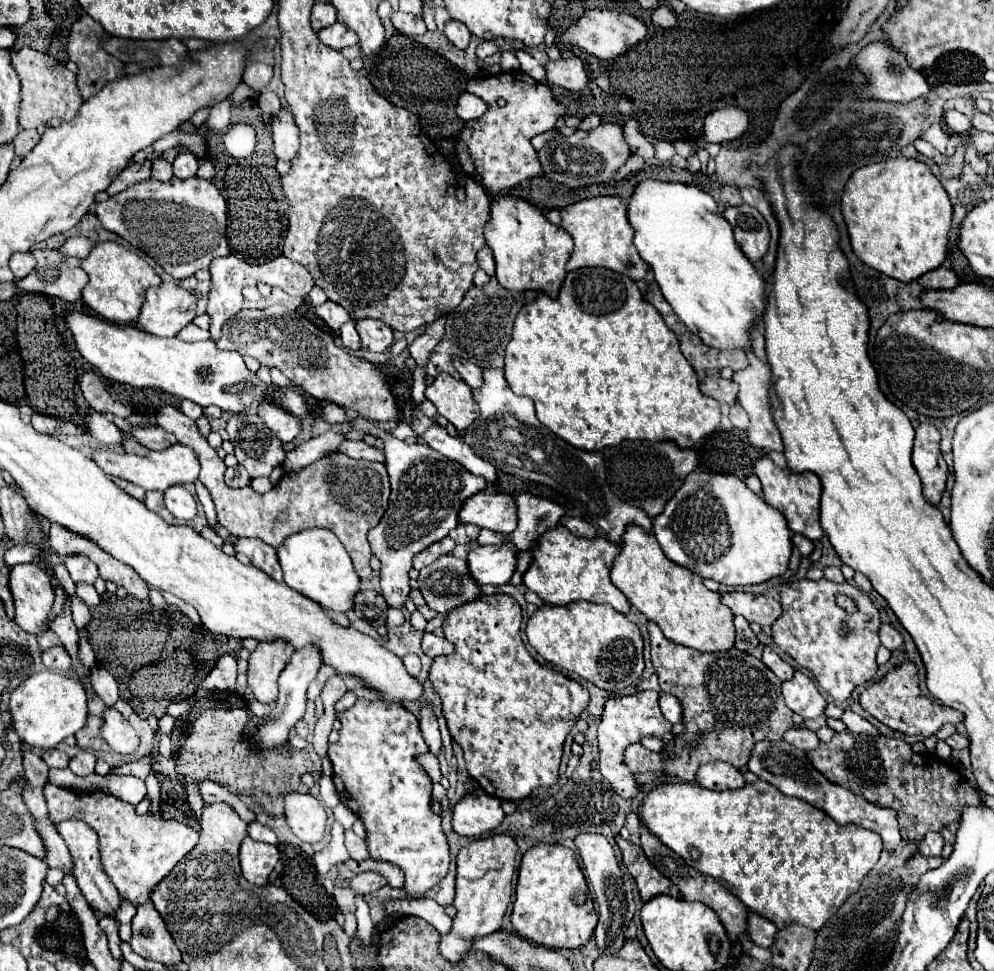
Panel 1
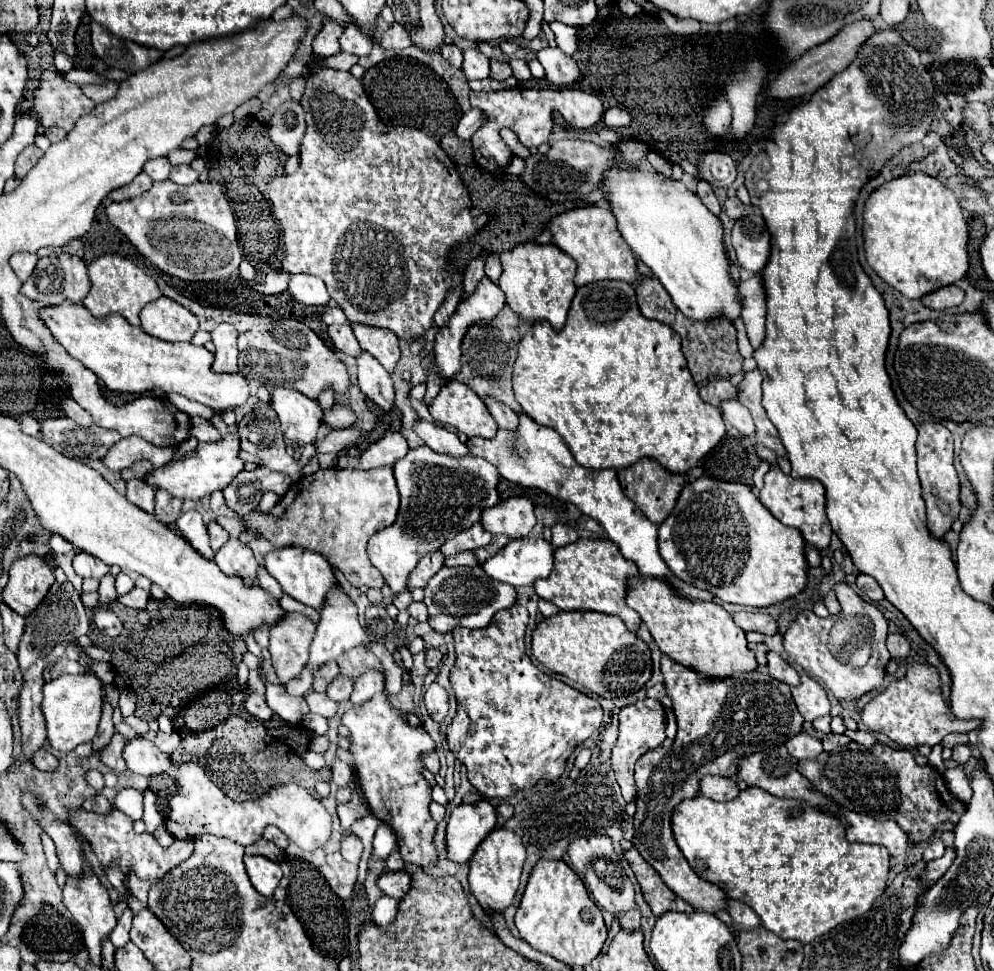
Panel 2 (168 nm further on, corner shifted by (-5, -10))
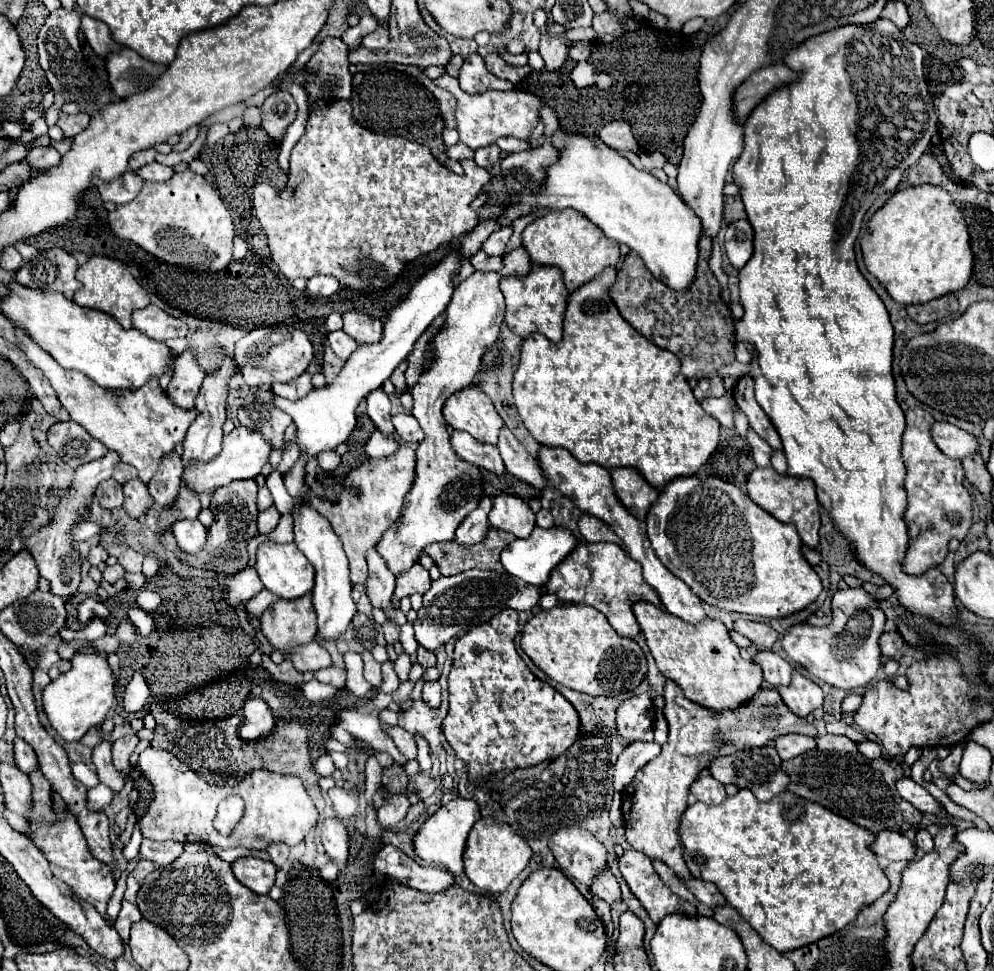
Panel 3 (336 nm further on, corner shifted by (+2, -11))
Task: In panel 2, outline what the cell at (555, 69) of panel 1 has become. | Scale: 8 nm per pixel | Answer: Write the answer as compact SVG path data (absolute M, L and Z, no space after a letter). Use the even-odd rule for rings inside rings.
M545 47L537 53L537 59L541 61L545 75L555 85L569 85L579 79L579 67L573 61L573 57L565 55L559 47Z

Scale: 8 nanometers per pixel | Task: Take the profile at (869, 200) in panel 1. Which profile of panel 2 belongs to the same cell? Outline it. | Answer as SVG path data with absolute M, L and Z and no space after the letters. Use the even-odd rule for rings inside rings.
M909 173L897 177L877 191L873 191L865 203L863 215L863 237L865 237L865 257L867 263L875 269L875 273L897 289L901 295L909 299L921 299L927 293L937 291L939 287L957 283L969 269L969 253L967 253L967 221L963 217L963 209L951 189L947 189L935 177L925 173Z

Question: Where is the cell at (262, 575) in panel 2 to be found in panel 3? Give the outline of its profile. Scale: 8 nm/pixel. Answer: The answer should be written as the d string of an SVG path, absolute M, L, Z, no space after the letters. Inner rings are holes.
M264 588L264 590L260 590L260 592L246 604L248 614L252 616L252 620L254 620L254 618L260 618L260 616L264 614L264 610L268 610L270 604L276 602L276 600L278 600L278 596L272 594L272 592L268 592L268 590Z

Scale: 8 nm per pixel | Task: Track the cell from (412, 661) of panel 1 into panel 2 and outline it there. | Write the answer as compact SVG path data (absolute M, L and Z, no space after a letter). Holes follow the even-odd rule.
M433 683L427 693L424 694L424 704L427 705L427 711L429 715L433 717L433 721L441 723L443 717L447 715L449 711L449 699L447 699L447 691L439 685L439 683Z

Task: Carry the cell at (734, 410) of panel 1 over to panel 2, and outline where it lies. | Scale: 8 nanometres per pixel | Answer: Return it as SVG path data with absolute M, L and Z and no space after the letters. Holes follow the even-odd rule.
M737 397L723 401L723 403L721 403L721 413L723 413L723 417L725 417L735 429L739 429L741 435L751 435L751 433L755 433L753 417L751 417L751 413L747 411L747 407L743 407L743 405L739 403Z

